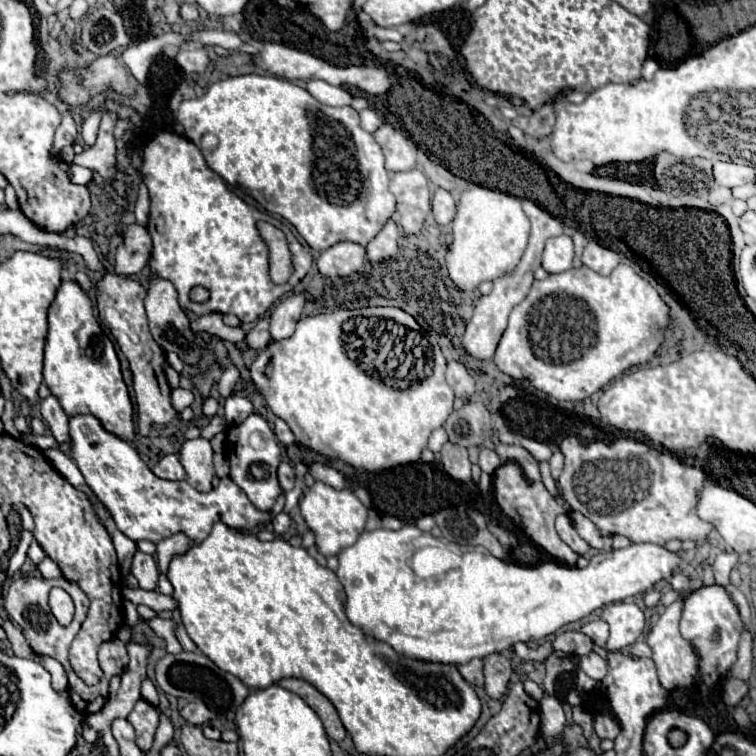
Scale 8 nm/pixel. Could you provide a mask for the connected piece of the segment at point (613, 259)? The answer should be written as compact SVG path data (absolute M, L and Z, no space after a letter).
M588 242L588 246L584 248L584 254L582 254L582 262L584 262L584 266L592 268L594 272L608 276L620 264L620 256L614 250L608 250L596 242Z

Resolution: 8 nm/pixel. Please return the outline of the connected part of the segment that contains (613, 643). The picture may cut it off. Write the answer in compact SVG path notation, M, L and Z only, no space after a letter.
M616 602L602 608L602 620L610 626L610 638L604 650L626 650L634 644L644 630L644 614L634 602Z

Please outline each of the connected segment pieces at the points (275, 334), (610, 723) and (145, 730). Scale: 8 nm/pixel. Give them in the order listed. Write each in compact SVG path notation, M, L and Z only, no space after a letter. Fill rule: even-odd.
M292 294L278 302L278 306L270 312L270 342L278 342L290 338L294 334L294 326L300 318L304 306L304 294Z
M598 714L594 718L594 730L596 730L596 734L598 734L600 740L604 740L604 738L614 740L618 736L618 732L620 732L620 726L618 726L618 722L612 716Z
M138 700L132 712L126 716L126 720L134 726L136 730L136 744L142 752L148 752L152 748L154 732L158 728L158 712L152 704L146 700Z

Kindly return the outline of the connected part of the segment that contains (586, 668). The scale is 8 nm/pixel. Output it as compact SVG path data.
M590 652L588 656L582 656L580 658L580 668L586 676L590 676L592 680L598 680L598 682L606 676L606 670L608 670L606 662L596 652Z

